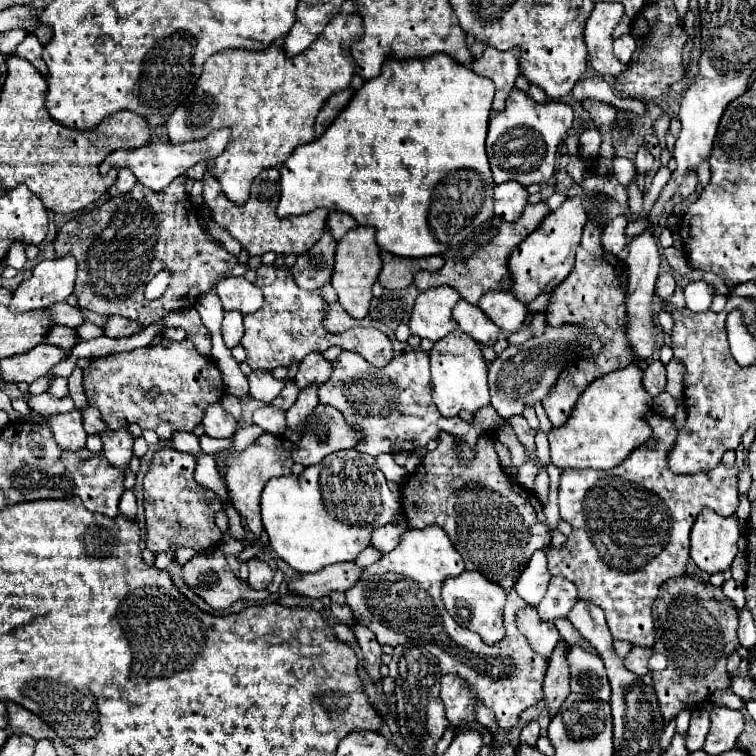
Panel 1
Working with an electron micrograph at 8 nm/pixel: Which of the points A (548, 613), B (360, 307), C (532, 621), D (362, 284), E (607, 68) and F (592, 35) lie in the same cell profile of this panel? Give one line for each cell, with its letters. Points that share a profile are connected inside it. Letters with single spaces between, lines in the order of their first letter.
A
B D
C
E F

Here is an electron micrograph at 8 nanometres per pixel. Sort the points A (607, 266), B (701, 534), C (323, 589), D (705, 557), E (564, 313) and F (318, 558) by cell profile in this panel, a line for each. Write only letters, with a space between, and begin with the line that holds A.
A E
B D
C
F

